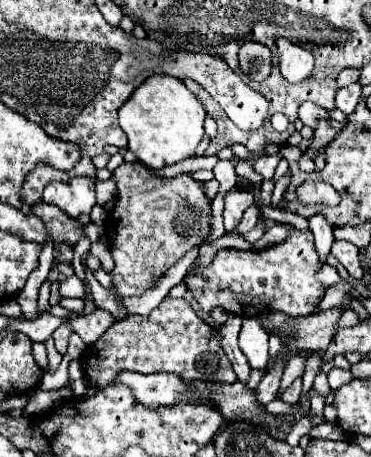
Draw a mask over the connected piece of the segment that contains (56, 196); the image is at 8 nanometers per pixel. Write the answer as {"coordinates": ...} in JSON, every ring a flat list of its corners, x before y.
{"coordinates":[[74,179,70,183,50,183,44,189,44,203,60,207,72,217,88,215,90,209,96,205,94,181]]}

